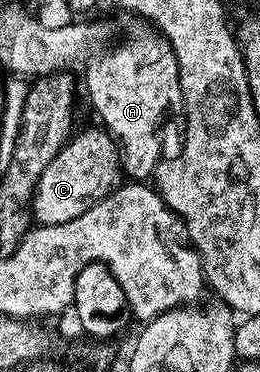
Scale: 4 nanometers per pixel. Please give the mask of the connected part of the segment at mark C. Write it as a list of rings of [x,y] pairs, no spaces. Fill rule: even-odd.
[[[101,127],[86,129],[71,136],[56,159],[44,167],[44,175],[34,188],[32,217],[39,226],[68,223],[76,215],[84,215],[100,199],[113,193],[123,180],[122,159],[118,156],[118,143]]]

